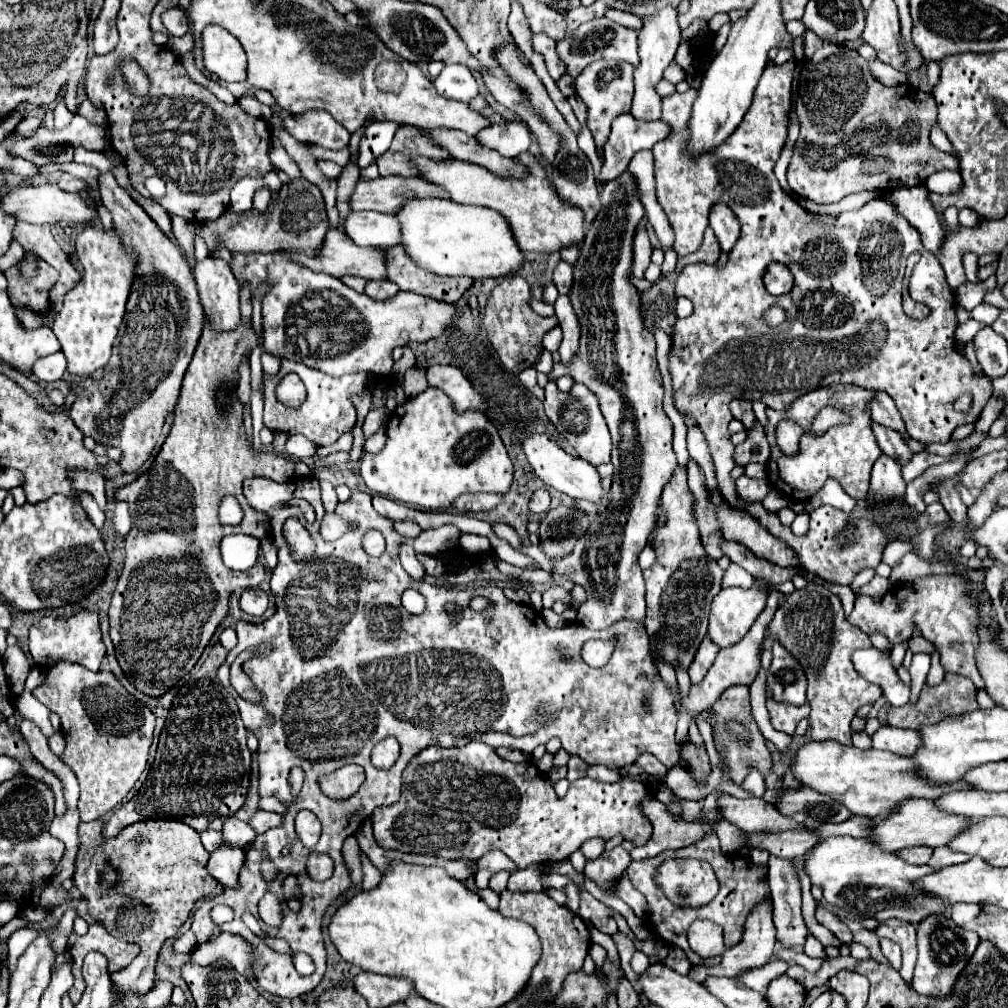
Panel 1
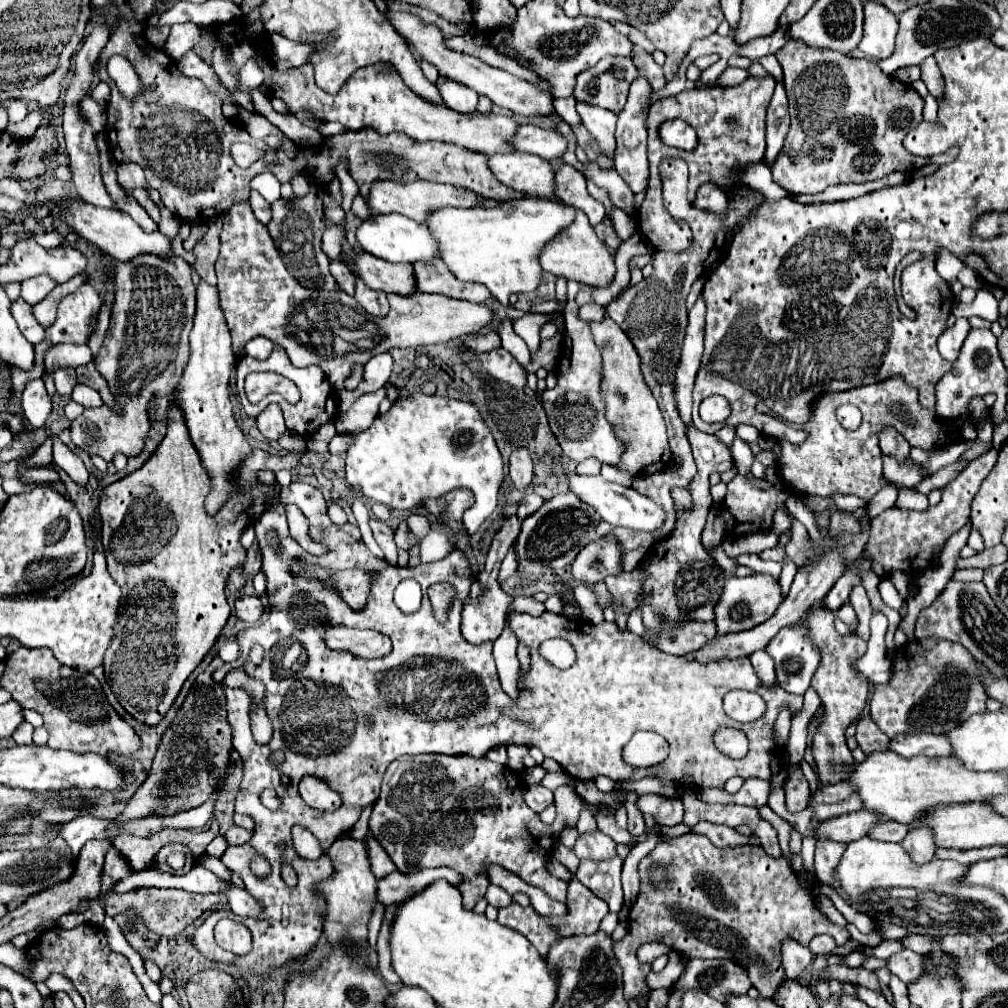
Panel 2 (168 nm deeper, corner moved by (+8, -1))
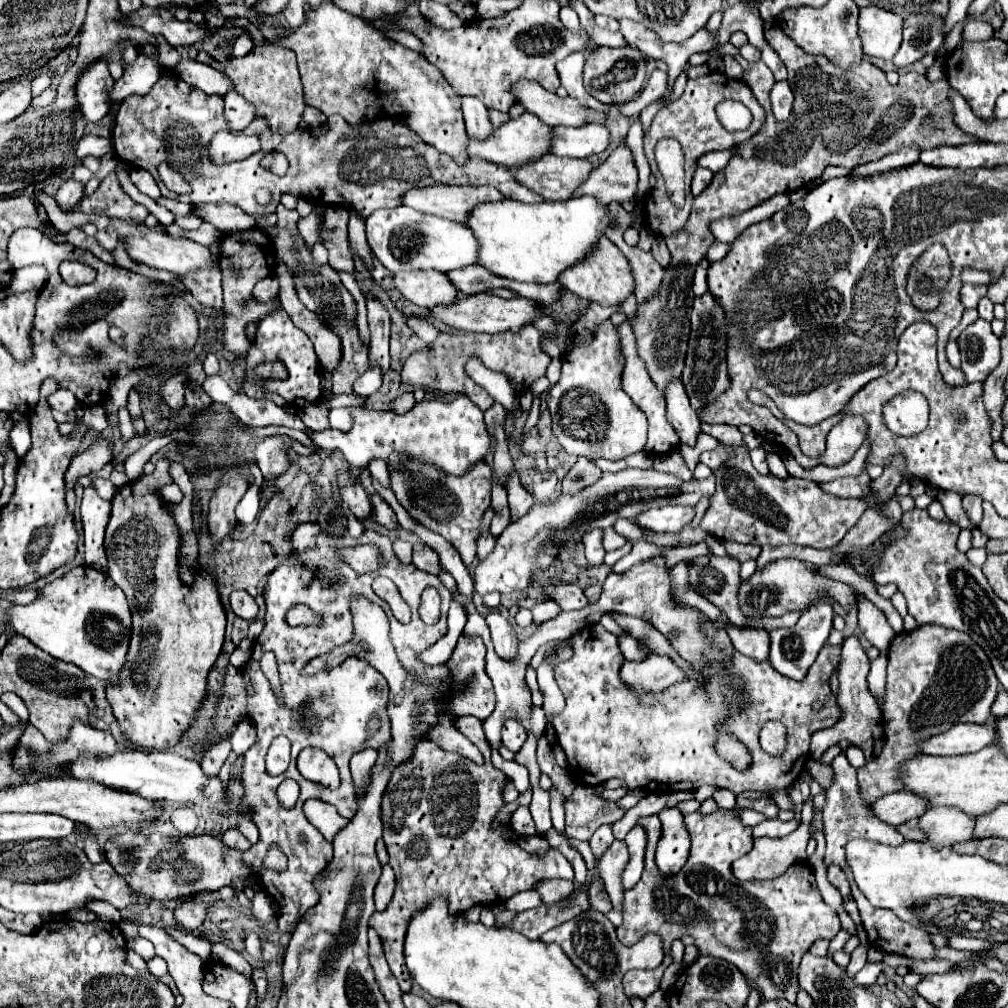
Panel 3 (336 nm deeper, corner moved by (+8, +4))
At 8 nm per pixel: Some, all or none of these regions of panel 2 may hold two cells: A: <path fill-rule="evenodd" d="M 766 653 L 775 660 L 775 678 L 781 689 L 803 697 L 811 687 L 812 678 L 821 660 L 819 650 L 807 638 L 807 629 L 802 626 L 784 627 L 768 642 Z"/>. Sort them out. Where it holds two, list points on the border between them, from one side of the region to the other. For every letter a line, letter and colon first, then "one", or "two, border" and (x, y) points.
A: one

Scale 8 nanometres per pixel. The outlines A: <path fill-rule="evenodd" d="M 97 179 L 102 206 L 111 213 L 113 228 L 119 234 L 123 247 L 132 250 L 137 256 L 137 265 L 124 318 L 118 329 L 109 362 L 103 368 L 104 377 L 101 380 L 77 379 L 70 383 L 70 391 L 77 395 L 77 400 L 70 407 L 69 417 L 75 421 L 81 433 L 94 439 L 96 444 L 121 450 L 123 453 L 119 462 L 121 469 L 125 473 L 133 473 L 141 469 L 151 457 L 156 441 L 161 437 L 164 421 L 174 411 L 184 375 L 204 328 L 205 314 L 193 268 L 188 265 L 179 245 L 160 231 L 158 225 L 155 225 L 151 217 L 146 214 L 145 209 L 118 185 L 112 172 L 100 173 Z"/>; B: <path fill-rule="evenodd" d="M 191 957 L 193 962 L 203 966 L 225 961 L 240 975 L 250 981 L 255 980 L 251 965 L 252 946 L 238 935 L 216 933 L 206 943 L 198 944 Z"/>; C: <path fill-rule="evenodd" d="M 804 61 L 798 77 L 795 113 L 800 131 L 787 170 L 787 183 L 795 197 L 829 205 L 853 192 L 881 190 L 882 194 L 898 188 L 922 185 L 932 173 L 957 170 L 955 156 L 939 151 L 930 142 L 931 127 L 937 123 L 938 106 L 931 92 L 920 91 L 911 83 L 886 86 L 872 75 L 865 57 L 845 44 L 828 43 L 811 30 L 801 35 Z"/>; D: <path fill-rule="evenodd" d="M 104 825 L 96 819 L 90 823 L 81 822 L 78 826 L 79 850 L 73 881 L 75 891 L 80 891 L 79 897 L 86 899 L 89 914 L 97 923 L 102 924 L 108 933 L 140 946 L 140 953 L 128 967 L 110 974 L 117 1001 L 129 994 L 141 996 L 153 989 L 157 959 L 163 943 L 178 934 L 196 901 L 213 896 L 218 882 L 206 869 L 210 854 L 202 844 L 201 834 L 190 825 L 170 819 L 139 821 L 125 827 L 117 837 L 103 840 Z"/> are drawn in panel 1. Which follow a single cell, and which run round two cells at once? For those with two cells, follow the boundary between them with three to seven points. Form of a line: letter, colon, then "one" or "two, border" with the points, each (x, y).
A: one
B: one
C: one
D: one

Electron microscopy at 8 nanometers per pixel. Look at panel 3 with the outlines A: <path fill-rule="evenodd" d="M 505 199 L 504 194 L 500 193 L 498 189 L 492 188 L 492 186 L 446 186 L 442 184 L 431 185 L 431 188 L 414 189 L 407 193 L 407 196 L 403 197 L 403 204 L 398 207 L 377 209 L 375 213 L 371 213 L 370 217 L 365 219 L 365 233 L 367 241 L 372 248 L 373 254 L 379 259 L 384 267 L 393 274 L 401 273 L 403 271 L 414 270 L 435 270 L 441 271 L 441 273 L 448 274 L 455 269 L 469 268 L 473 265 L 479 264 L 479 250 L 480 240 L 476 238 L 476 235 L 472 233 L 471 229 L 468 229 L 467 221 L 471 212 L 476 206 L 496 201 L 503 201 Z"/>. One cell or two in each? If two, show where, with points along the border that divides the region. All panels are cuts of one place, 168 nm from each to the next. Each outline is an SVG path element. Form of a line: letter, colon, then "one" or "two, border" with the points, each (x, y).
A: two, border (402, 204), (424, 213), (442, 216), (466, 224)

